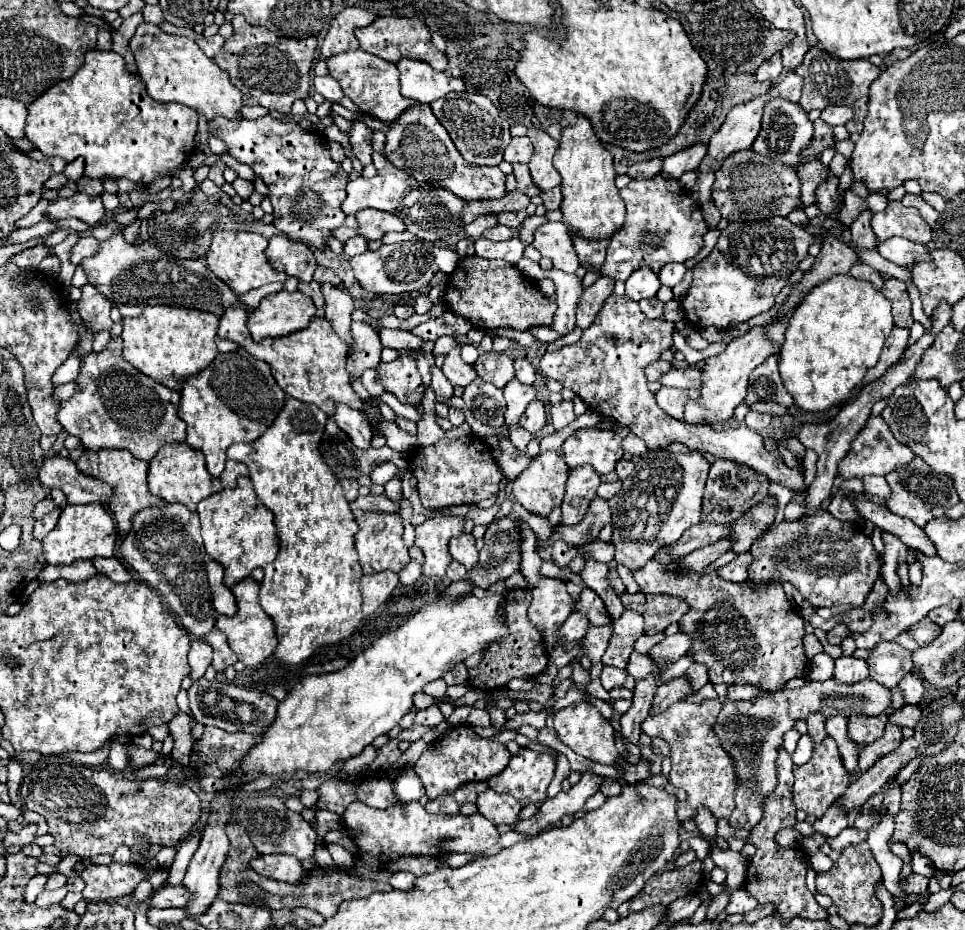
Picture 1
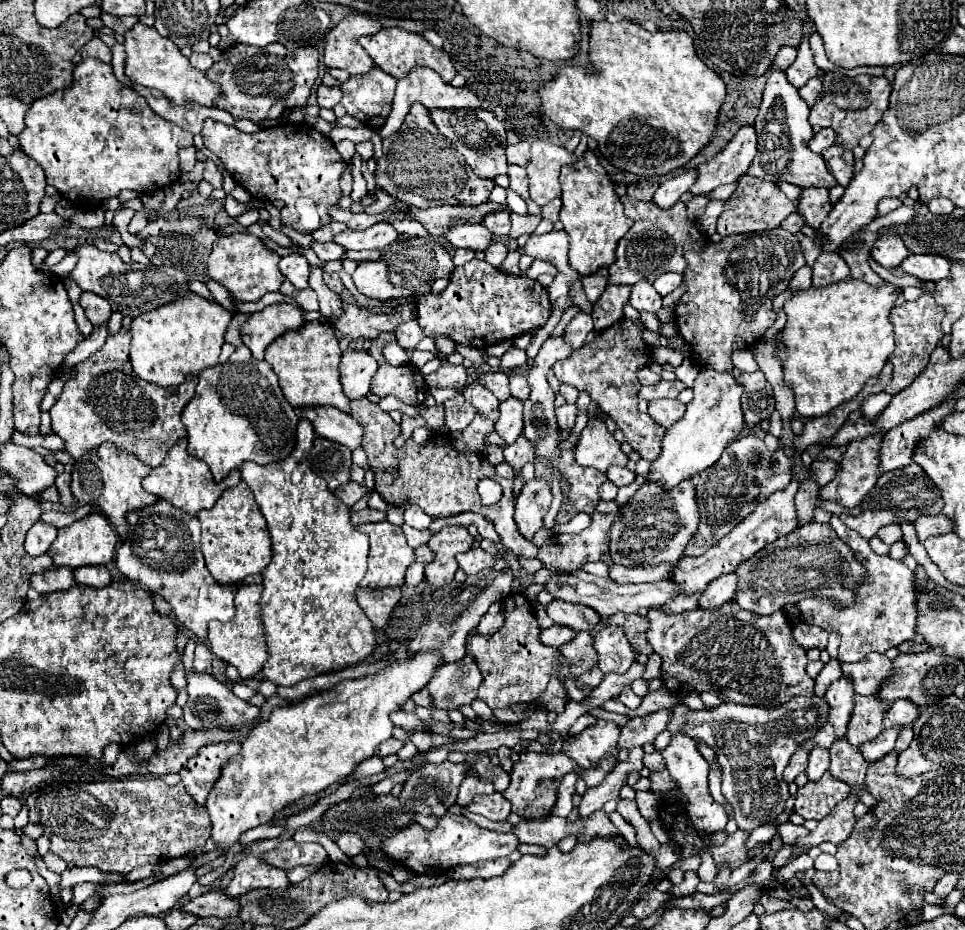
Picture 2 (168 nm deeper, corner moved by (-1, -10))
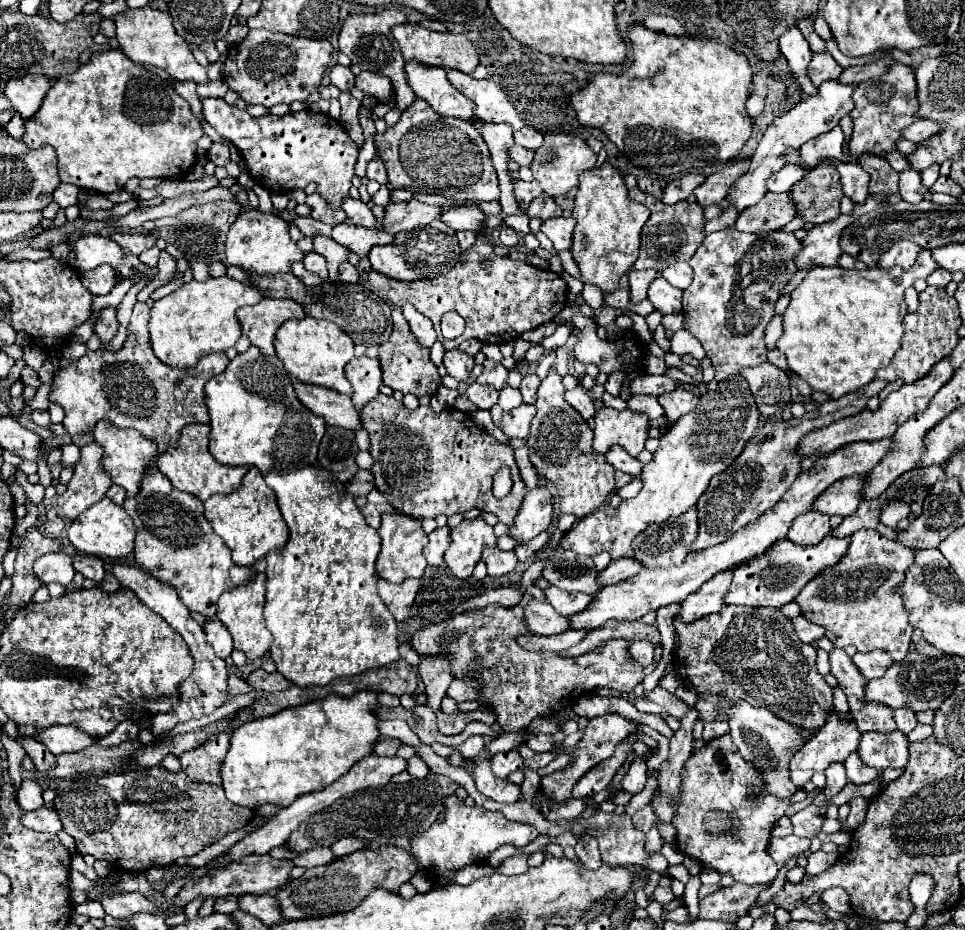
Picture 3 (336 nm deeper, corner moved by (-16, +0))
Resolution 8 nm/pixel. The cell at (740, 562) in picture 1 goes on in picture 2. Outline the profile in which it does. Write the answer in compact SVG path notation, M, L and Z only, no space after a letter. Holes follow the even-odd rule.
M735 572L713 580L705 588L703 596L699 598L699 606L703 606L703 608L717 608L723 602L733 600L733 592L737 592L737 574Z

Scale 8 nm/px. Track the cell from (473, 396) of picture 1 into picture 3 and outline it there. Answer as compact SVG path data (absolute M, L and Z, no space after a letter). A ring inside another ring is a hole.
M486 358L484 370L482 370L482 374L476 378L476 382L488 384L488 386L494 386L494 388L502 390L502 388L506 386L506 378L508 378L508 370L506 370L500 362L494 362L494 360Z

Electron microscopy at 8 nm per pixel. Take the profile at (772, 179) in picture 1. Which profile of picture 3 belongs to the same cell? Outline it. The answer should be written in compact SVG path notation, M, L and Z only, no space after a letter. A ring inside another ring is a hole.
M768 192L756 206L746 208L734 228L740 232L772 232L780 230L784 224L788 224L796 216L796 206L792 204L788 194L774 194Z

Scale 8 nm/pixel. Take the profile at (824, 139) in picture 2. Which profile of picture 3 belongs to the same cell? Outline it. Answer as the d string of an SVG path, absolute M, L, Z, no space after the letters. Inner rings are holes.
M840 126L812 138L812 142L806 142L804 146L800 146L800 158L802 158L800 166L812 168L812 166L820 164L820 160L824 160L824 158L842 160L842 156L844 156L842 154L842 142L844 142L844 132Z

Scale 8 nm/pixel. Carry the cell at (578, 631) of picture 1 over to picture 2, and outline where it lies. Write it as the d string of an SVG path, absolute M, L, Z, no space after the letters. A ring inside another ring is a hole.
M553 624L551 628L543 630L541 632L541 642L545 646L553 646L553 648L561 648L561 644L567 644L569 640L573 640L575 632L571 628L565 628L565 626L557 626Z

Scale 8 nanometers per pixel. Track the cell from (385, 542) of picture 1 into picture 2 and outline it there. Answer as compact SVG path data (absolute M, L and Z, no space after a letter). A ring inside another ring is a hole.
M383 520L375 524L359 524L357 528L369 536L371 544L369 570L361 580L361 586L403 586L405 570L415 560L415 556L401 526Z

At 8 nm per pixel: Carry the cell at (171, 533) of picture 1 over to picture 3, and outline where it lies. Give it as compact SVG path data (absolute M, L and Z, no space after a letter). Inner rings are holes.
M148 466L144 476L140 494L122 504L138 528L134 560L142 570L170 582L188 610L212 620L220 594L248 582L256 572L250 566L236 566L232 562L228 546L214 534L210 522L204 518L202 502L196 496L176 490L156 466Z

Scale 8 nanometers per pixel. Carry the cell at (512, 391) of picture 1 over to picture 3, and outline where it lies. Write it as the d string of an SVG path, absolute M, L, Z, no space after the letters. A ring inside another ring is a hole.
M522 404L510 412L504 412L502 422L500 422L500 430L508 438L528 438L530 422L532 422L534 414L536 414L536 408L530 404Z

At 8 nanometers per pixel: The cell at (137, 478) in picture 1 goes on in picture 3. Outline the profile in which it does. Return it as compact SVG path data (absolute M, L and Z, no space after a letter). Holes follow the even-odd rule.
M98 422L94 426L94 440L104 448L102 466L110 474L112 482L126 488L128 498L136 496L140 490L140 480L148 468L148 462L150 464L156 462L156 456L158 456L156 442L152 442L150 438L144 438L138 430L118 430L110 422Z

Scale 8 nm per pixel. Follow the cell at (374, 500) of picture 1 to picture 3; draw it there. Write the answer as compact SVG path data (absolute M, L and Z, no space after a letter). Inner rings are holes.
M388 502L386 504L366 504L366 506L360 508L360 512L372 528L378 528L380 526L380 516L386 514L386 512L392 512L392 506L388 506Z

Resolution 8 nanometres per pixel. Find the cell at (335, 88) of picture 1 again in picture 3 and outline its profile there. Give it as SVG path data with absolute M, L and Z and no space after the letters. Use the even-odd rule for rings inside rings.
M336 64L332 70L330 70L330 82L342 90L342 92L350 92L350 88L354 86L354 74L348 66L340 66Z

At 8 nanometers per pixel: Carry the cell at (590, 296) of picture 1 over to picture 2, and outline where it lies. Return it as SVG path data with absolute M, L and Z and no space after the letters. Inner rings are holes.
M607 286L605 292L601 294L601 300L593 304L593 326L595 332L601 332L609 326L613 326L617 320L623 316L623 304L629 300L629 286Z

